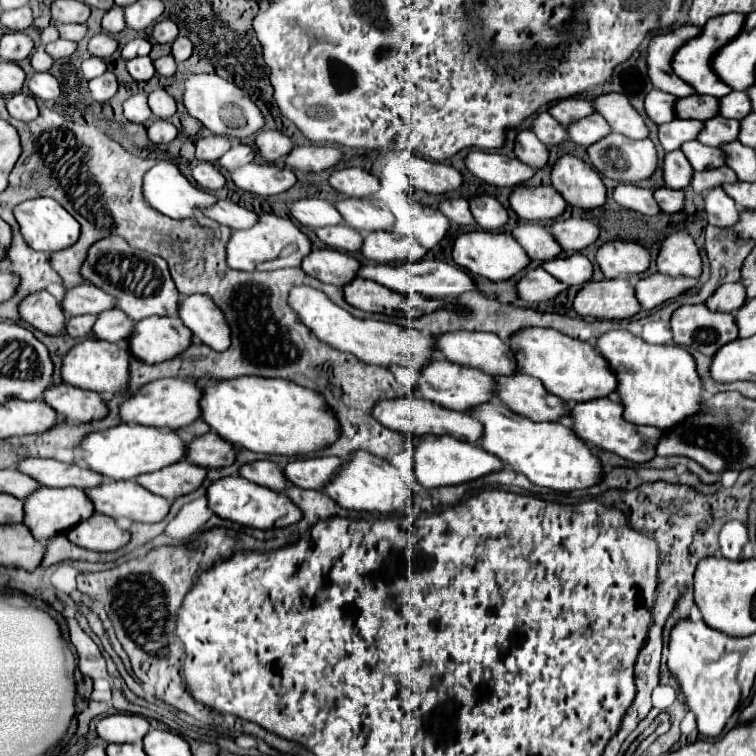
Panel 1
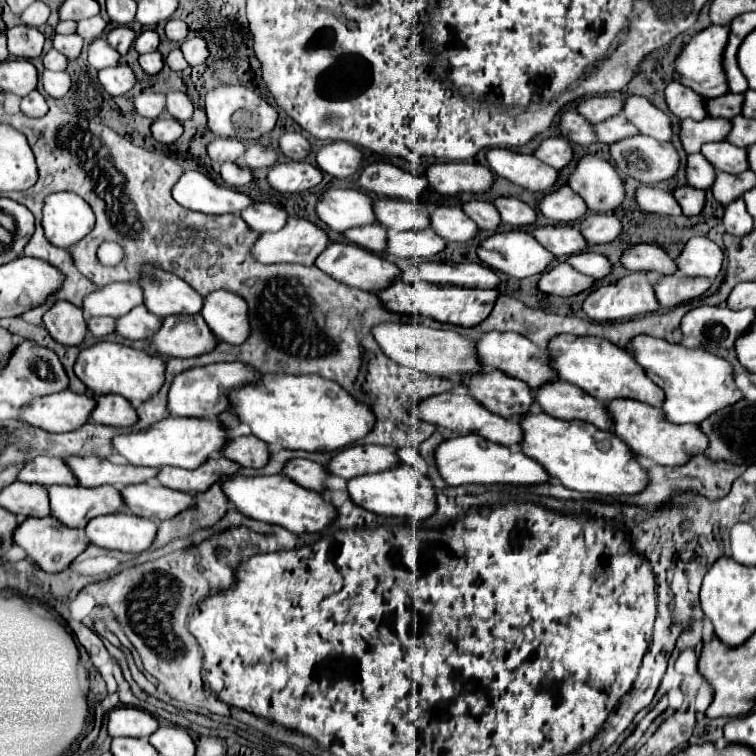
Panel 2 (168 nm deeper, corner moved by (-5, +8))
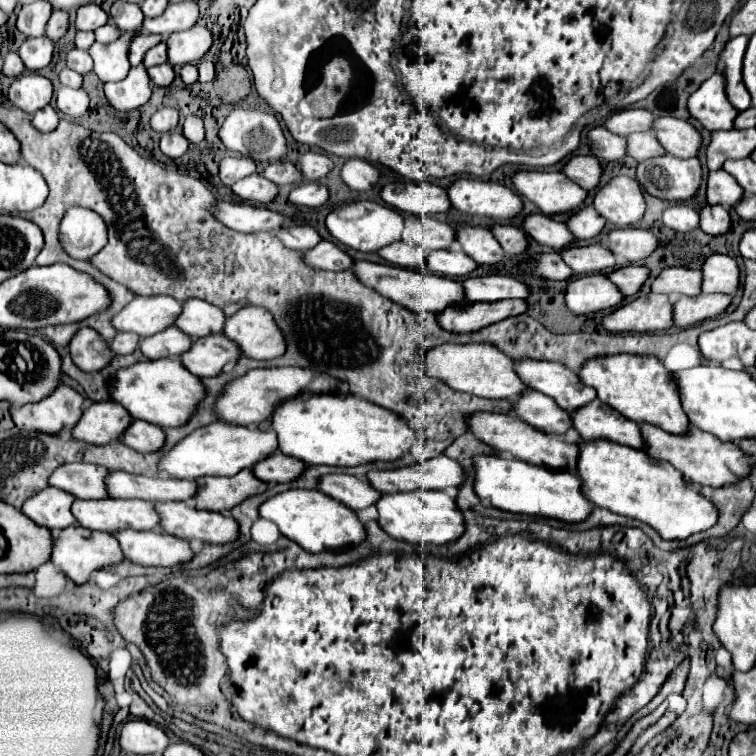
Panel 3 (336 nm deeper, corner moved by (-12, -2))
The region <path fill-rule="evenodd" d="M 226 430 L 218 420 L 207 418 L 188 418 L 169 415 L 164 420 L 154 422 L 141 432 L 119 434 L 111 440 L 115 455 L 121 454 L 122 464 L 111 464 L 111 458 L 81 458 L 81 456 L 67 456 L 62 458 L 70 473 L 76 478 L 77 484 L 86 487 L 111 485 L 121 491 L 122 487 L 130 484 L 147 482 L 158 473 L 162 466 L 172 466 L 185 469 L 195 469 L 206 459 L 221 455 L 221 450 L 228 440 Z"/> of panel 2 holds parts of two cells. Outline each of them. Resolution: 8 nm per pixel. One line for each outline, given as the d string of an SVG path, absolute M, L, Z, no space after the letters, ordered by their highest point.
M169 415L164 420L154 422L141 432L119 434L111 440L115 455L125 456L126 463L137 467L159 468L172 466L185 469L195 469L206 459L221 455L221 450L228 440L226 430L218 420L207 418L188 418Z
M67 456L62 460L76 478L77 484L86 487L111 485L121 491L122 487L130 484L147 482L158 473L157 468L137 467L125 461L121 461L122 464L111 464L111 458L97 456Z

